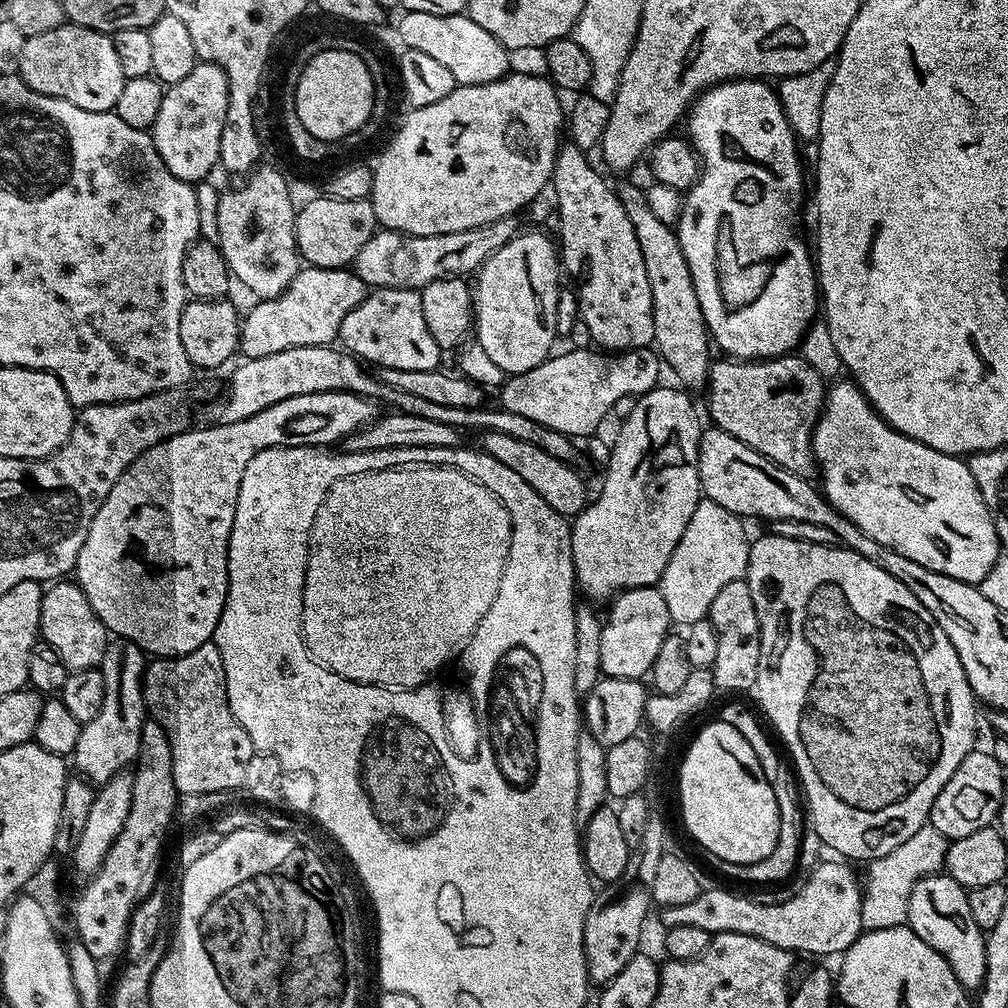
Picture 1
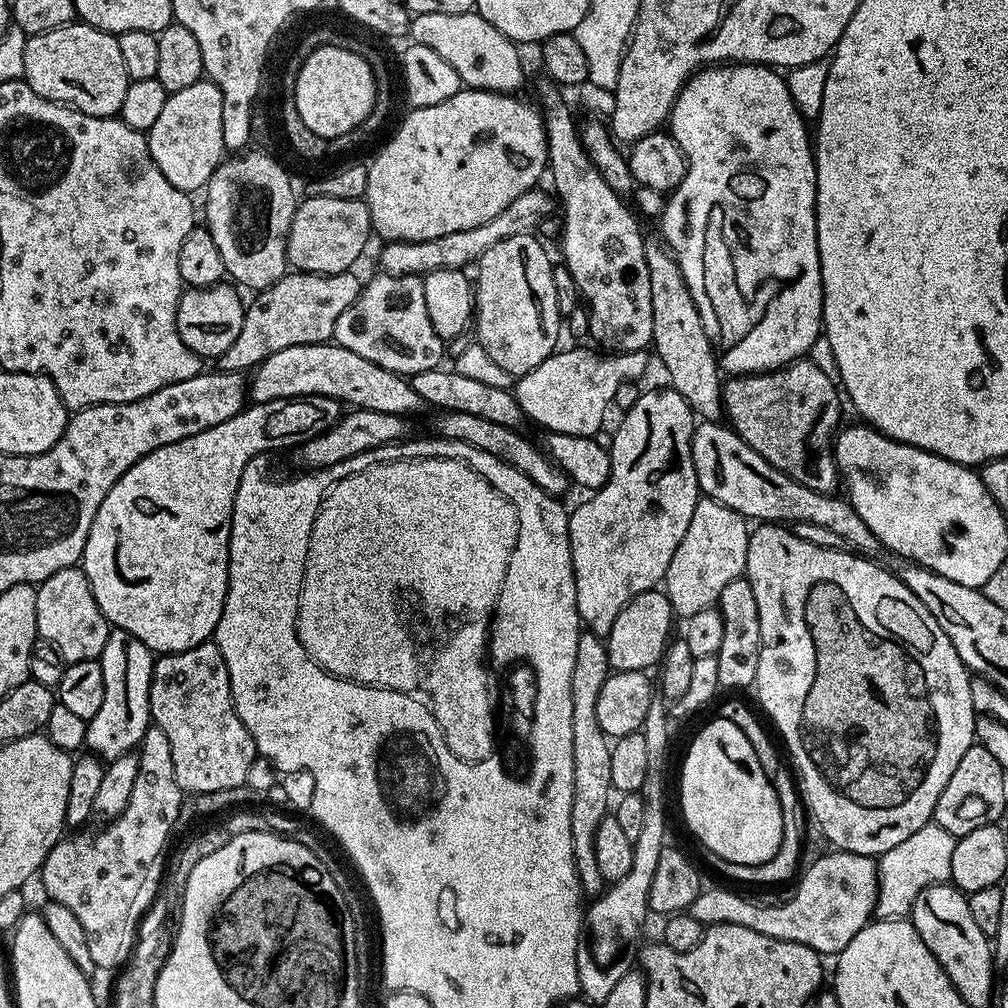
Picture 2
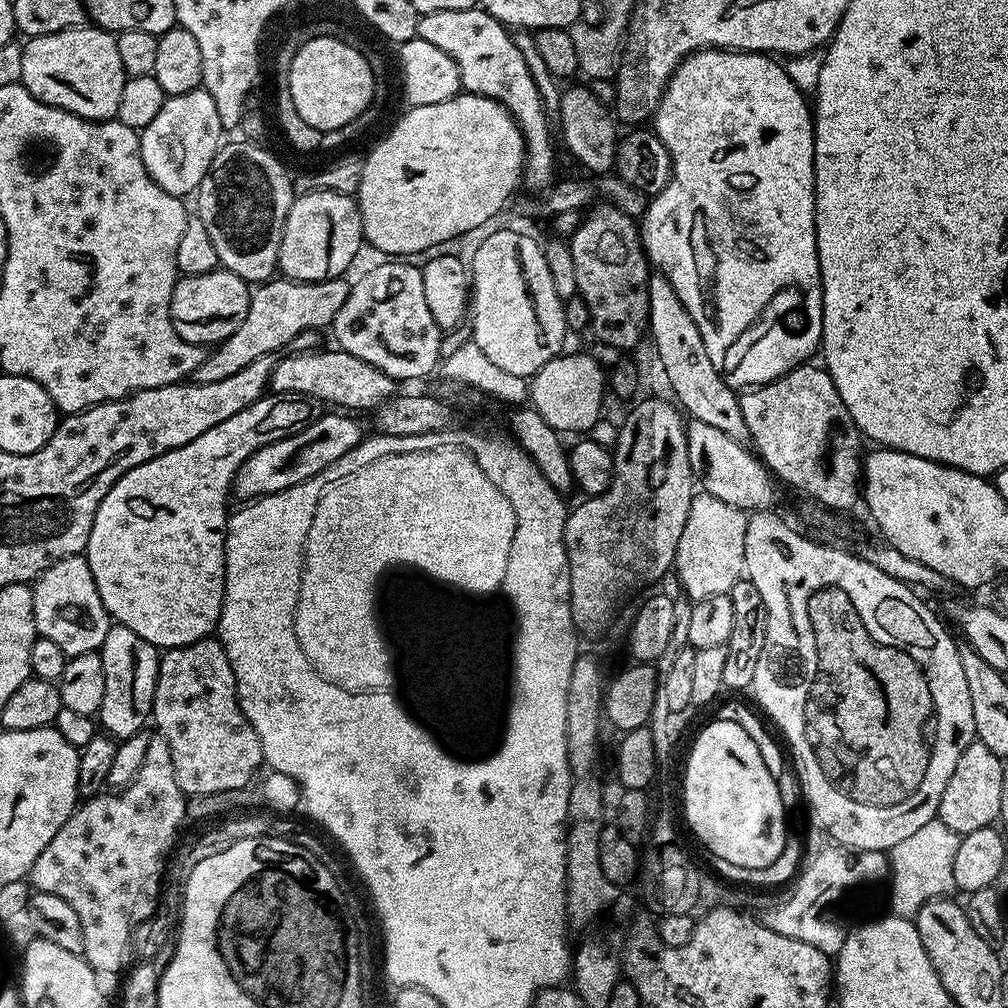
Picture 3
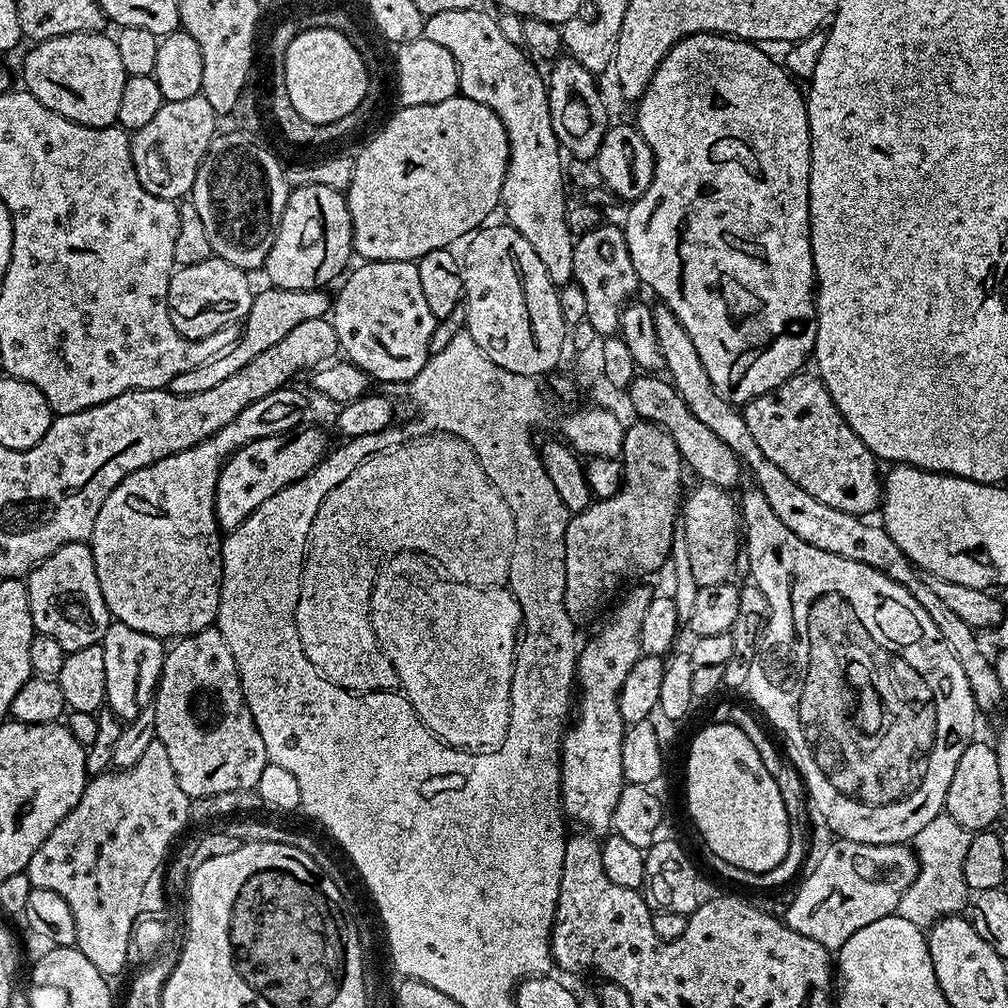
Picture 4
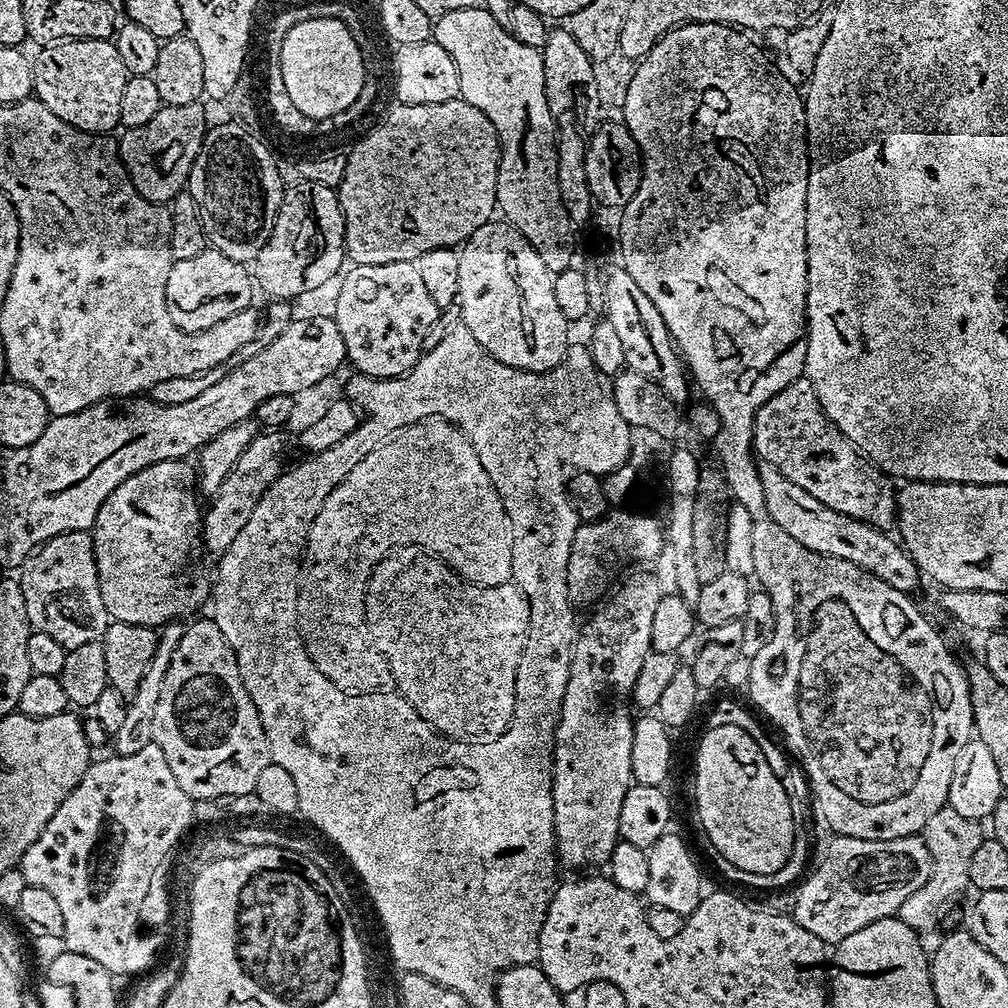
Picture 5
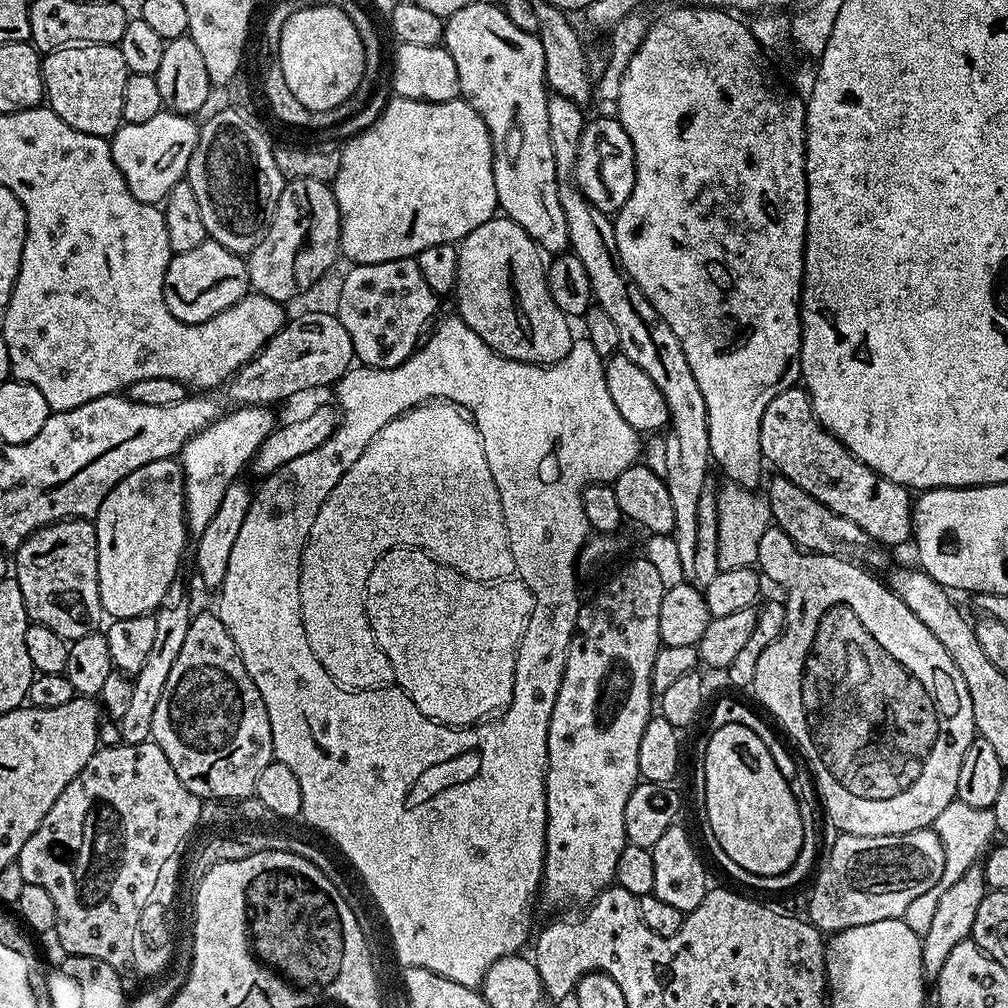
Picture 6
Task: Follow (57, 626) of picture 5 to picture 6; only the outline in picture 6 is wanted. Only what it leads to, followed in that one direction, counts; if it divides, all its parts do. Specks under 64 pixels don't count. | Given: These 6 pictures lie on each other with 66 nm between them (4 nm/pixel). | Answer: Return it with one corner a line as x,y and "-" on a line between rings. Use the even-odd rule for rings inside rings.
91,519
59,520
27,536
14,552
14,578
22,590
29,621
54,630
69,642
101,627
100,619
106,613
98,594
96,525

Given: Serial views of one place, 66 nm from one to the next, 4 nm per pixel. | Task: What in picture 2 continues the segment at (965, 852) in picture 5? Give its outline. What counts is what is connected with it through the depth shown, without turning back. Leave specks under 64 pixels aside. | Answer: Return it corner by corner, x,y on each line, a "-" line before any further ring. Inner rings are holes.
930,822
922,830
914,830
906,842
898,842
894,850
879,857
880,889
876,899
875,915
881,920
904,918
911,913
914,902
922,890
932,884
946,884
951,881
950,858
954,858
957,837
952,836
942,826

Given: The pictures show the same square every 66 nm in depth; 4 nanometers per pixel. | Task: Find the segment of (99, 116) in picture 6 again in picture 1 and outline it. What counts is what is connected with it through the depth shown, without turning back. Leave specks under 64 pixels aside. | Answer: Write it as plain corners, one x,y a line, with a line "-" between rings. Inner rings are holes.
71,22
27,37
21,50
18,75
38,94
62,98
74,102
74,106
82,106
82,110
95,112
113,111
125,82
111,35

